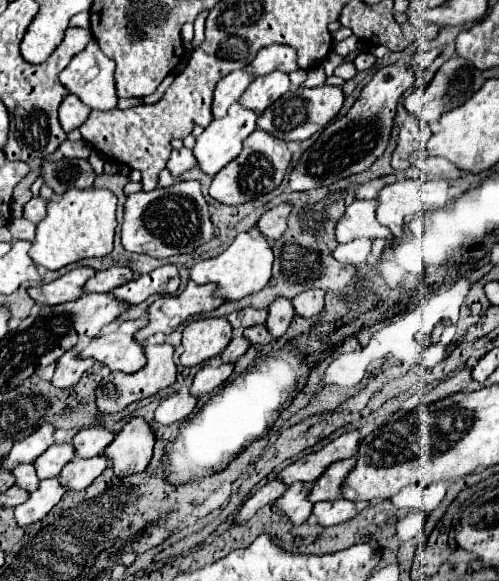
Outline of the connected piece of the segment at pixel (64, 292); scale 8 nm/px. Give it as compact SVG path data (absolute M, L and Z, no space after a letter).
M81 266L81 268L67 272L65 276L57 278L55 282L49 282L49 284L43 284L43 286L29 286L27 292L37 304L69 302L69 300L75 300L83 294L87 280L93 278L95 274L97 274L95 268Z

